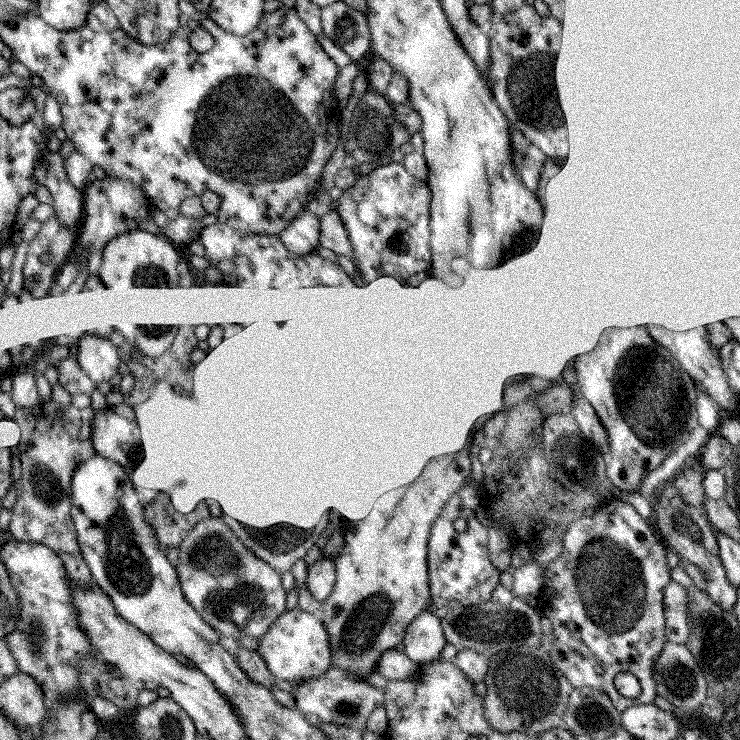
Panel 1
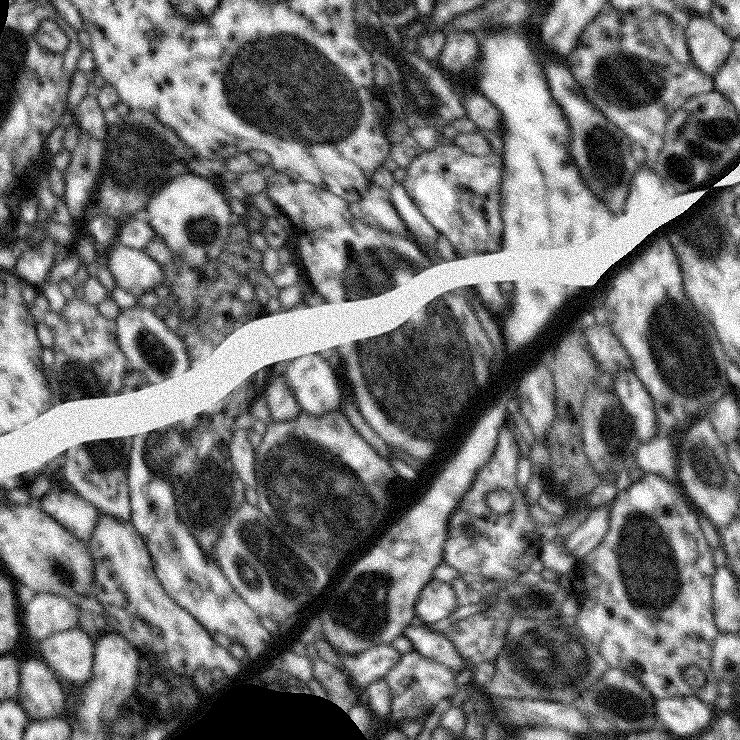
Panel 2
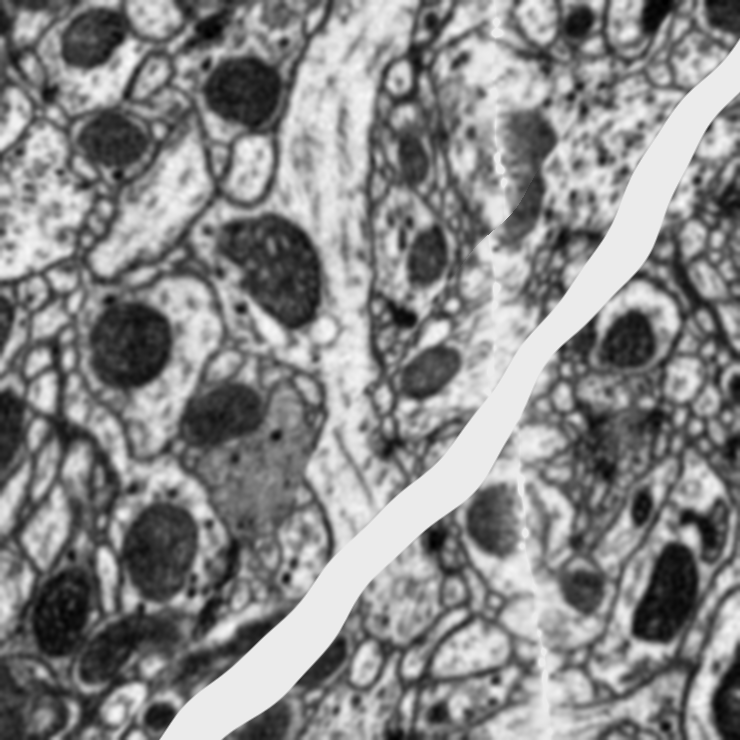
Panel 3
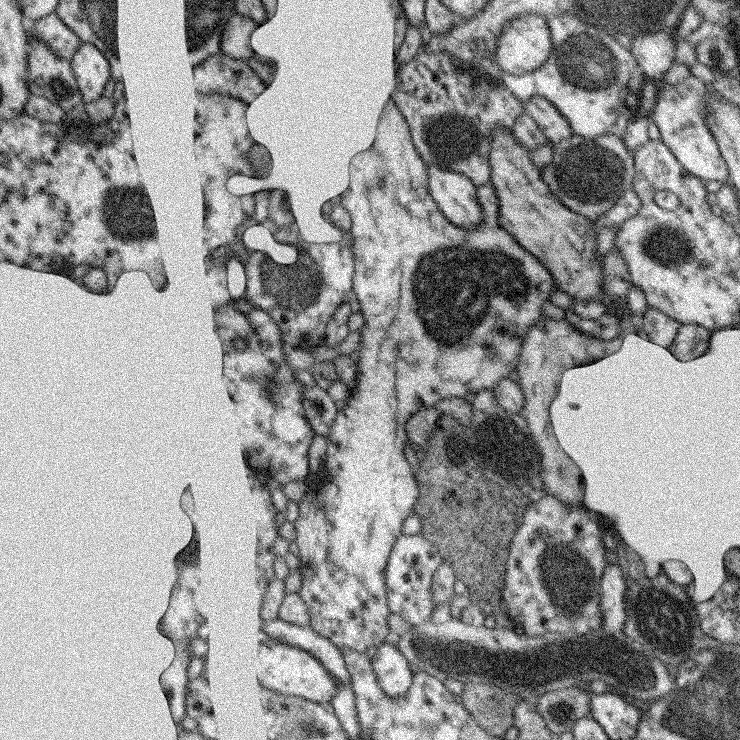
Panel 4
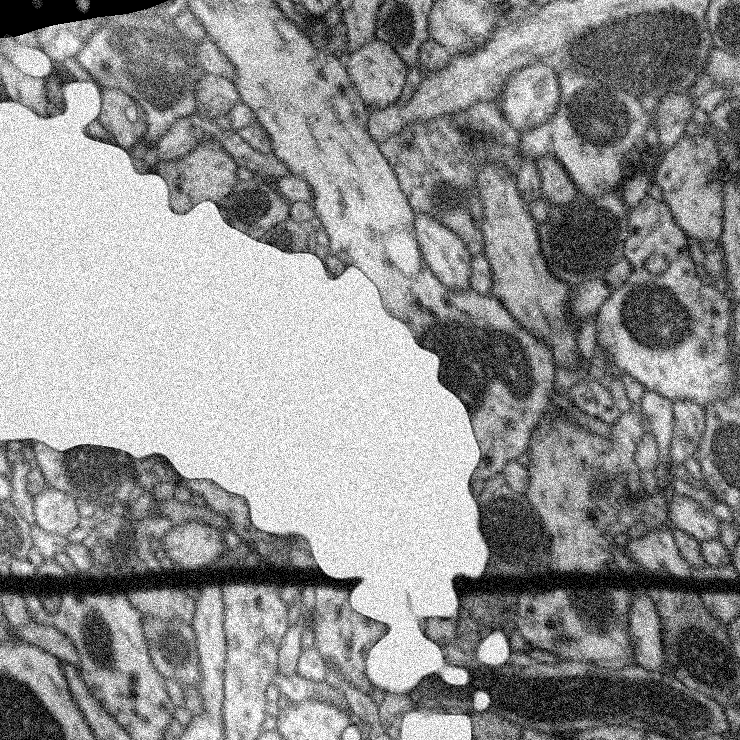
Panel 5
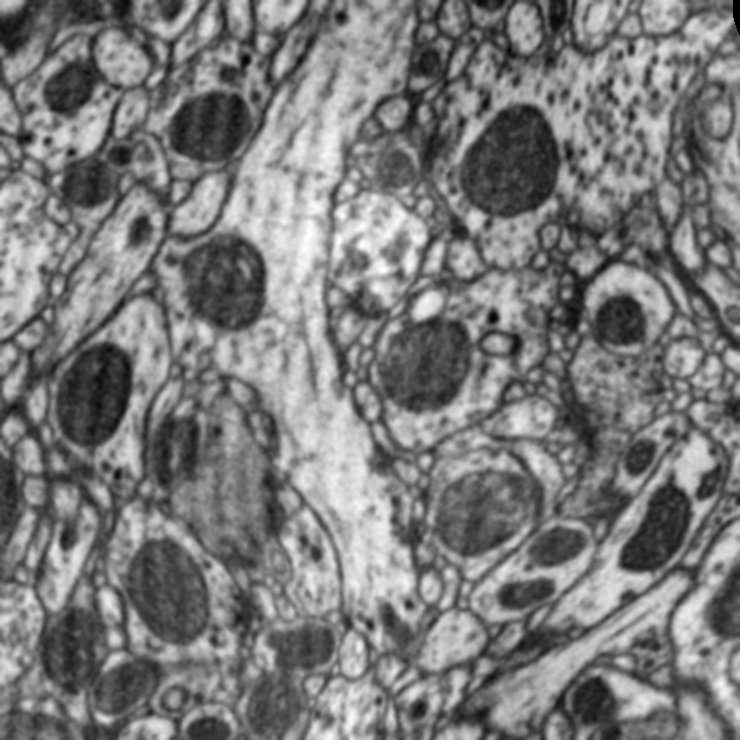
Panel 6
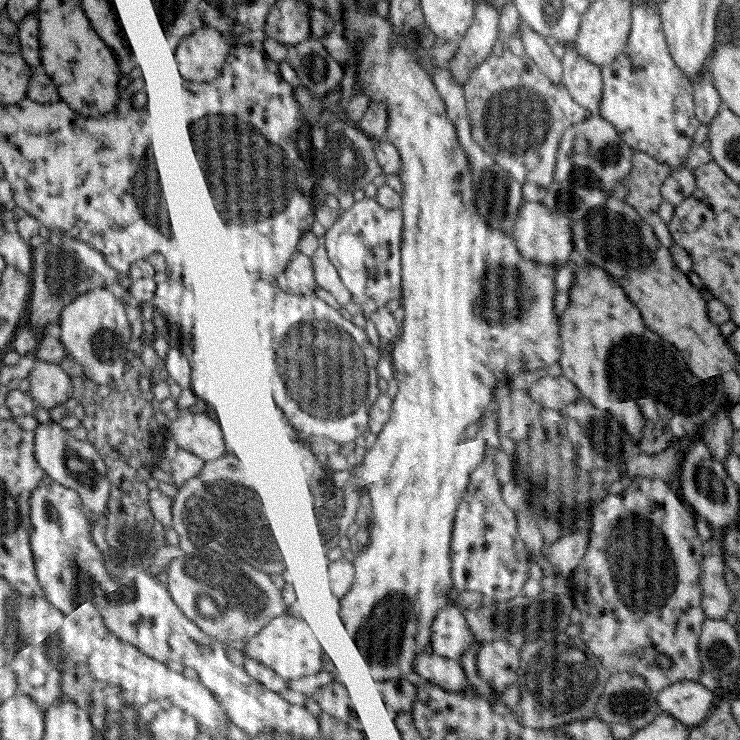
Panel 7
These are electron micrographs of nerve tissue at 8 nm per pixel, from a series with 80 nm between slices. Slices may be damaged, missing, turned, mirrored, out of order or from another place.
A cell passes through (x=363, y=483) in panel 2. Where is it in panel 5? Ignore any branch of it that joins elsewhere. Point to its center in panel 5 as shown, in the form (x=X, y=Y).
(x=255, y=621)

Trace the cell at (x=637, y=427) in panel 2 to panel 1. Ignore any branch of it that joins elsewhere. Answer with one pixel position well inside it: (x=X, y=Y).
(x=588, y=422)

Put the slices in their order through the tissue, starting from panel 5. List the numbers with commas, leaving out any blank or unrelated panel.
5, 4, 3, 6, 1, 7, 2

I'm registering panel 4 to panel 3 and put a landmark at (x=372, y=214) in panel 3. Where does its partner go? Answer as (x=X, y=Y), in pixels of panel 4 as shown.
(x=352, y=236)

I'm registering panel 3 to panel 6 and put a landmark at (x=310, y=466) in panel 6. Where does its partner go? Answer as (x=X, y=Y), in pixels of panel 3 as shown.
(x=322, y=460)

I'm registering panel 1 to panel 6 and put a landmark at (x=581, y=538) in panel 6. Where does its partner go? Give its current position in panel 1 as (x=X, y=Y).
(x=187, y=550)

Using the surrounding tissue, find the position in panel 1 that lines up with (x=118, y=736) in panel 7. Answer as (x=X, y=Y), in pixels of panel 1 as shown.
(x=121, y=720)

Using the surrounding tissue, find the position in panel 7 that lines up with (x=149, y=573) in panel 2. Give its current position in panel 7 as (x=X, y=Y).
(x=96, y=622)

